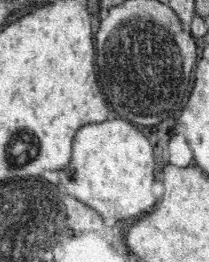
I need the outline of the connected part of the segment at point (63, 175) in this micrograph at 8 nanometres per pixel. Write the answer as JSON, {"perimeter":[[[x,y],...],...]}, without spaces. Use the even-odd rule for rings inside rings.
{"perimeter":[[[124,118],[103,122],[88,122],[79,127],[74,134],[70,150],[70,169],[57,171],[59,183],[63,185],[65,193],[77,200],[85,202],[93,208],[100,219],[140,218],[154,208],[157,201],[151,187],[153,187],[153,147],[131,122]]]}

